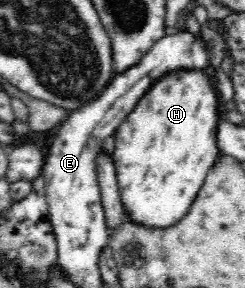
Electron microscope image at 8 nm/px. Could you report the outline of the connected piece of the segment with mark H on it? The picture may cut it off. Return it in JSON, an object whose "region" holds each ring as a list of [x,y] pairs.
{"region":[[[197,70],[168,72],[165,77],[155,81],[144,97],[136,102],[135,110],[124,119],[117,132],[113,135],[115,143],[112,162],[115,168],[117,188],[119,188],[119,200],[124,206],[125,218],[129,218],[129,220],[133,220],[133,222],[137,222],[141,226],[165,228],[167,225],[175,225],[175,221],[179,221],[179,217],[183,217],[183,213],[187,213],[187,205],[191,205],[191,201],[195,201],[195,193],[199,194],[200,187],[206,181],[207,173],[215,165],[216,159],[219,157],[217,146],[219,116],[215,117],[215,113],[217,113],[217,95],[215,95],[209,79],[201,71]]]}

